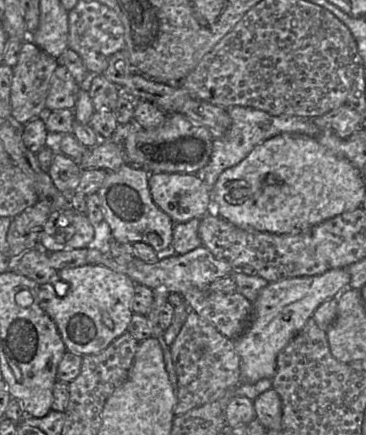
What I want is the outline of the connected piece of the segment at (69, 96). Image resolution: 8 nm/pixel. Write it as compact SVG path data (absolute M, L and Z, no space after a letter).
M58 65L51 79L49 94L46 99L46 108L49 112L68 109L73 110L80 86L63 65Z

